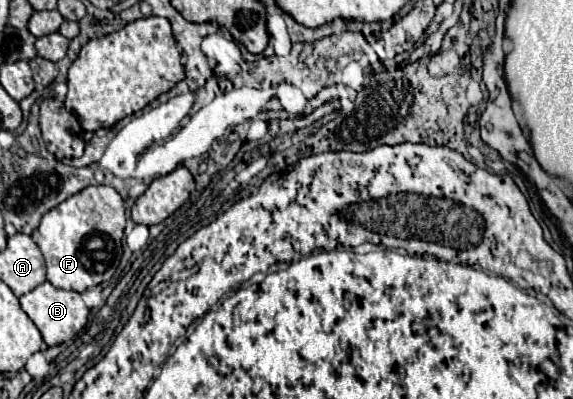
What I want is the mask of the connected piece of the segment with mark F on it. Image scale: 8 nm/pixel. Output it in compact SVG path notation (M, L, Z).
M91 185L47 211L37 229L37 245L45 257L47 281L59 289L87 291L113 277L119 267L125 229L125 205L109 185Z

